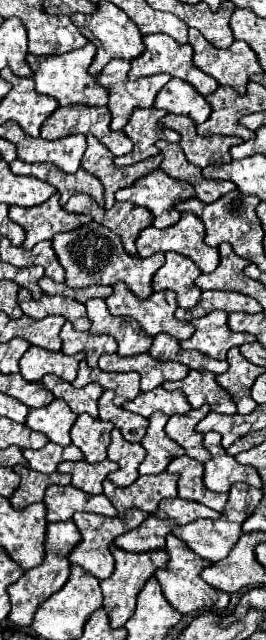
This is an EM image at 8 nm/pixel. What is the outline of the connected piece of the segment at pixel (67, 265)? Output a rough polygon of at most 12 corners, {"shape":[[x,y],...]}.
{"shape":[[98,222],[56,234],[66,286],[124,282],[148,298],[164,252],[126,254]]}

